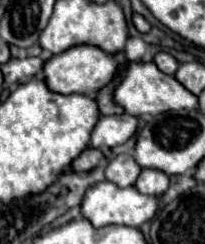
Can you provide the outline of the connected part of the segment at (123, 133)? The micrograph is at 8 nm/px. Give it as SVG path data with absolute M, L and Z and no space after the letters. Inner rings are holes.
M129 114L101 116L91 132L91 148L113 148L127 142L137 130L137 118Z

